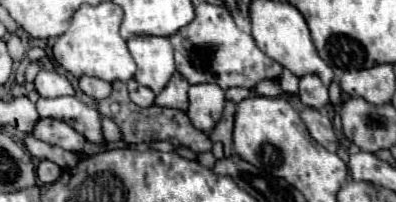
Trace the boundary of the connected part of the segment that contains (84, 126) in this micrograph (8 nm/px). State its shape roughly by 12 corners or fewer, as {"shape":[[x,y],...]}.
{"shape":[[76,96],[40,98],[40,118],[58,118],[104,144],[100,114]]}

